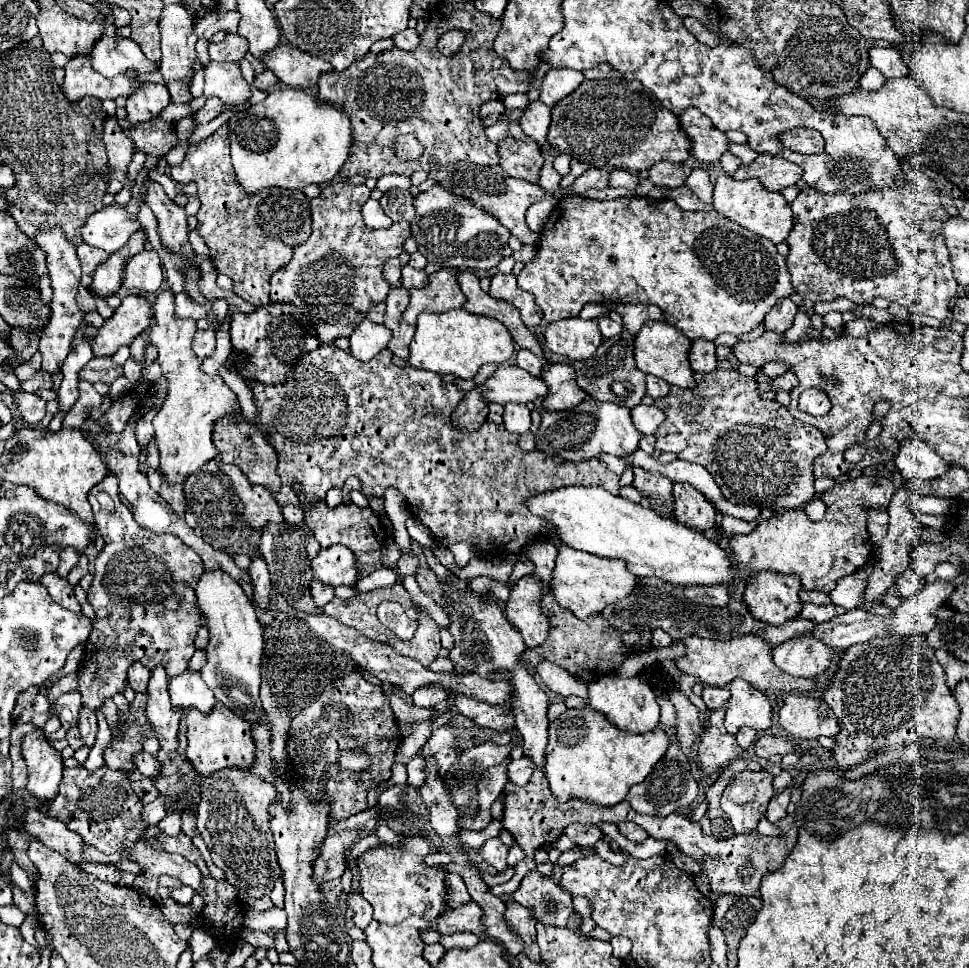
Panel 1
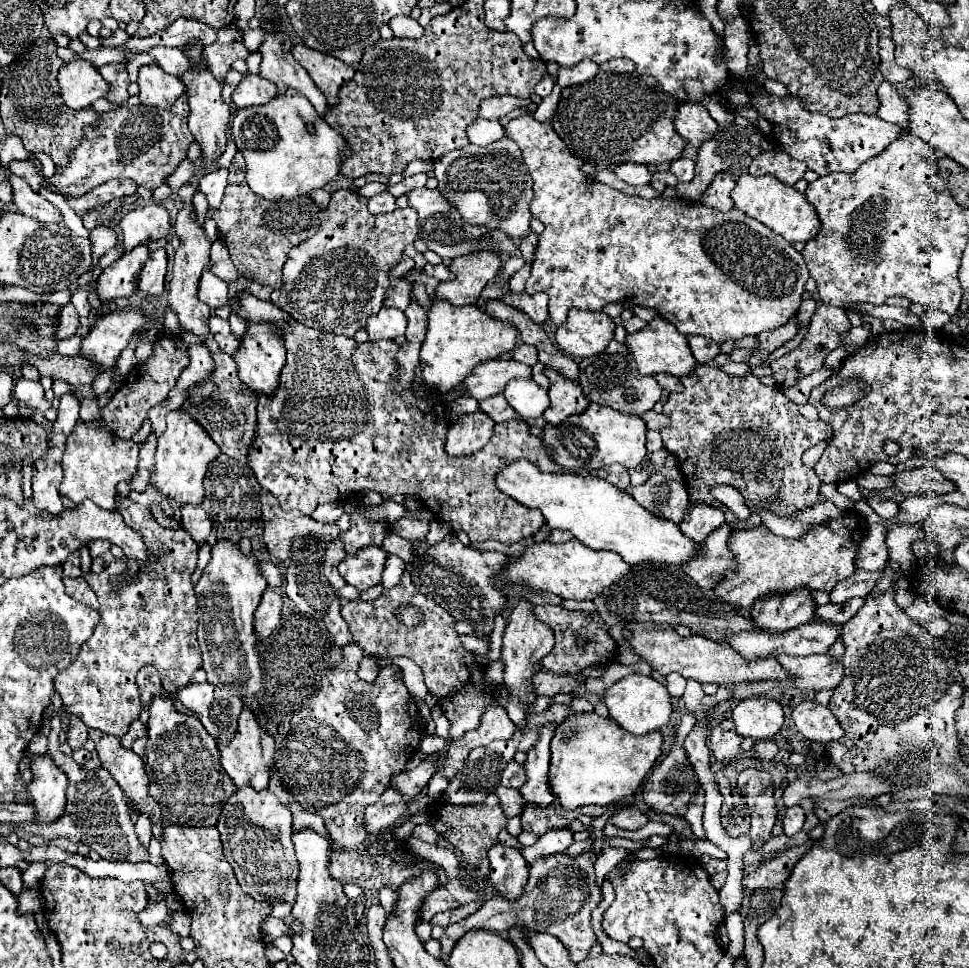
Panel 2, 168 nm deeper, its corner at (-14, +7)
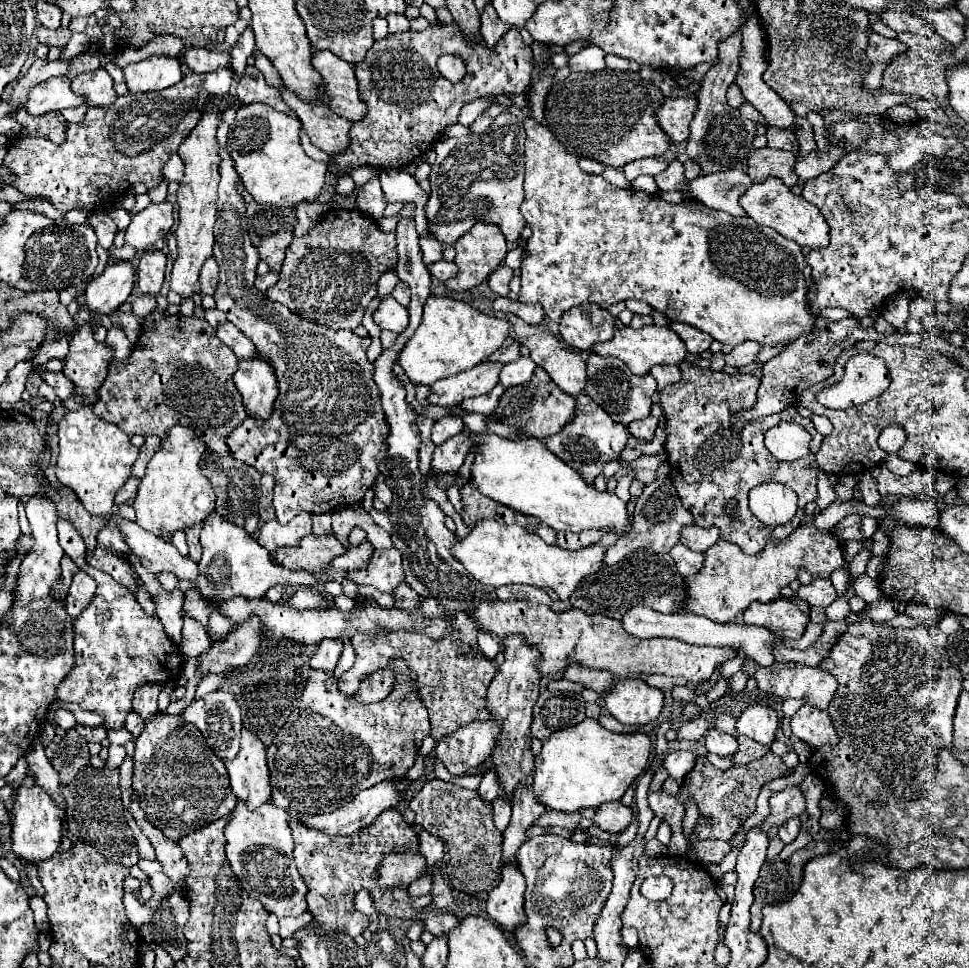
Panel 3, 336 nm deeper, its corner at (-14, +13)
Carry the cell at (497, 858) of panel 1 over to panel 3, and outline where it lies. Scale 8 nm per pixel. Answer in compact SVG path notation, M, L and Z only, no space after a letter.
M502 863L502 879L488 895L488 915L500 923L502 929L514 931L526 921L524 915L524 889L526 881L518 869L518 863Z

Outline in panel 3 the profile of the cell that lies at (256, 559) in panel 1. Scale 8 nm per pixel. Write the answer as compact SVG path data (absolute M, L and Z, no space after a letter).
M246 619L242 627L236 627L224 643L214 643L200 659L200 673L222 673L246 665L262 643L262 623L258 619Z

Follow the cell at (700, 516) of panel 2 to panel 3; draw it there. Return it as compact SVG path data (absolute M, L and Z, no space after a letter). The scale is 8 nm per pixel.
M690 525L690 527L684 527L682 529L682 535L680 535L680 543L694 549L694 551L706 551L710 549L716 541L720 539L720 533L716 527L708 527L708 529L702 529L698 525Z

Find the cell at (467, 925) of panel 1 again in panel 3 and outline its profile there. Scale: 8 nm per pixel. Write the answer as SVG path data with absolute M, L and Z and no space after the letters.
M432 913L426 917L426 929L434 935L440 935L444 931L450 931L454 927L458 927L460 919L454 913Z

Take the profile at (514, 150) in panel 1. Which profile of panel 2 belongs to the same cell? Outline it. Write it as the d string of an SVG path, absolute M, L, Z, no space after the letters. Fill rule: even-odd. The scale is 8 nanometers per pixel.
M530 113L512 119L506 125L506 135L522 149L524 163L534 181L530 213L546 225L538 235L532 273L524 291L528 295L542 291L550 297L548 315L552 323L562 325L572 307L602 311L608 303L632 303L656 309L684 335L702 335L720 345L724 341L738 341L748 335L772 331L796 315L808 279L806 263L786 239L778 237L764 223L738 209L720 213L682 197L642 199L602 185L580 171L580 159L570 153L552 125L536 121ZM768 267L774 271L772 275L768 275Z

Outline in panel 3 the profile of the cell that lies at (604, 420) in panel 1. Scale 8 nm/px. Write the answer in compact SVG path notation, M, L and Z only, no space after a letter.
M578 395L574 419L568 425L564 425L564 429L560 433L546 437L544 443L566 465L580 471L582 477L586 479L586 483L594 483L594 479L602 473L602 467L608 461L620 459L620 453L624 451L630 437L632 435L630 435L628 427L622 427L622 423L612 421L610 415L606 415L606 411L602 411L602 407L598 407L588 395Z

